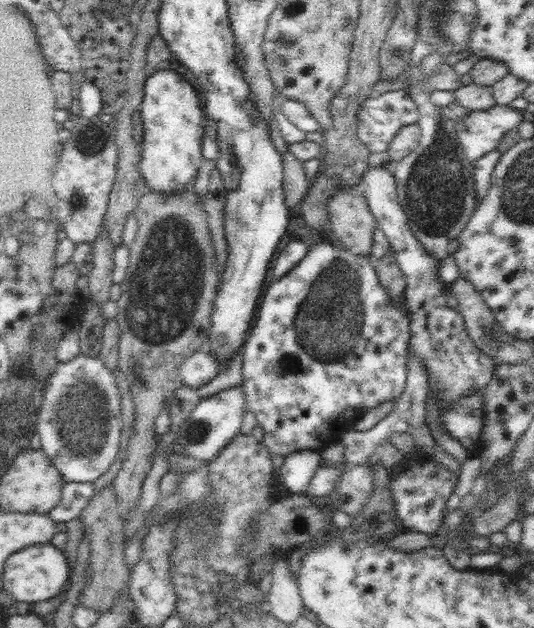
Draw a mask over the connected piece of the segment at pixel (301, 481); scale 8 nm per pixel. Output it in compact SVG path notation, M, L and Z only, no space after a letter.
M302 450L289 454L281 467L280 477L294 494L305 494L315 472L324 465L320 450Z

